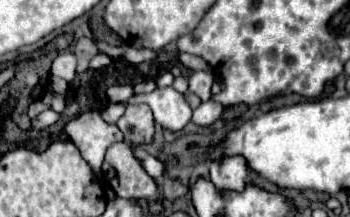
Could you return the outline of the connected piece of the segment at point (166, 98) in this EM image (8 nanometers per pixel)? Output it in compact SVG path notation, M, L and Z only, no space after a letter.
M155 88L151 94L135 94L127 100L127 104L145 102L151 106L155 122L169 132L179 132L191 122L191 108L187 106L183 94L167 88Z

